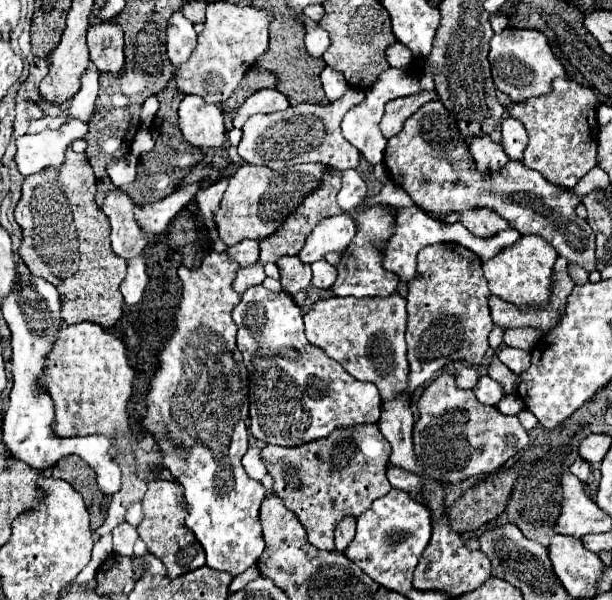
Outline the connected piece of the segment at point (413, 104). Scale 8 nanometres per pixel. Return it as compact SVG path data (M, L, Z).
M421 91L421 93L409 95L409 97L401 97L401 99L391 101L385 107L385 115L383 115L383 121L381 121L381 133L387 139L397 135L403 129L405 119L409 115L413 115L421 105L425 105L425 103L429 103L433 99L437 99L435 91Z

